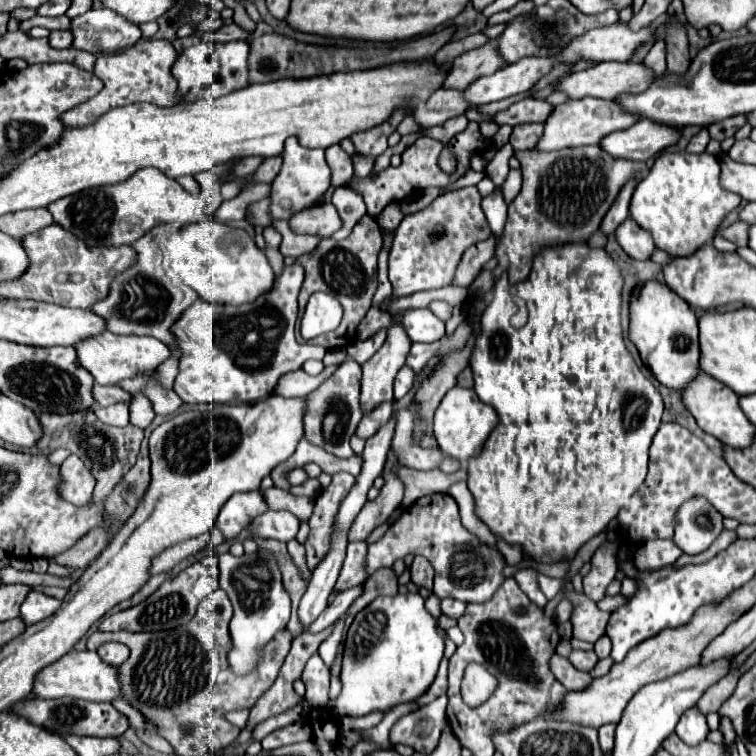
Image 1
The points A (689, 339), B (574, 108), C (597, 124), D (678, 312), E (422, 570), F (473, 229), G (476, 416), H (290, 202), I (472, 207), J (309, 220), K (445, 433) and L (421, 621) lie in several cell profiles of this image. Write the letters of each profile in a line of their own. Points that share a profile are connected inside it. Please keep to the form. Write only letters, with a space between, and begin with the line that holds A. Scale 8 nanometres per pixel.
A D
B C
E
F I
G K
H
J
L

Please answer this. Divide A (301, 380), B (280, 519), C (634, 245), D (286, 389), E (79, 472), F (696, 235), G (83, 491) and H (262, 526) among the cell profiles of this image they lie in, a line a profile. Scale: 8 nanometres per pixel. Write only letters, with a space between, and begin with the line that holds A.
A D
B H
C
E G
F

